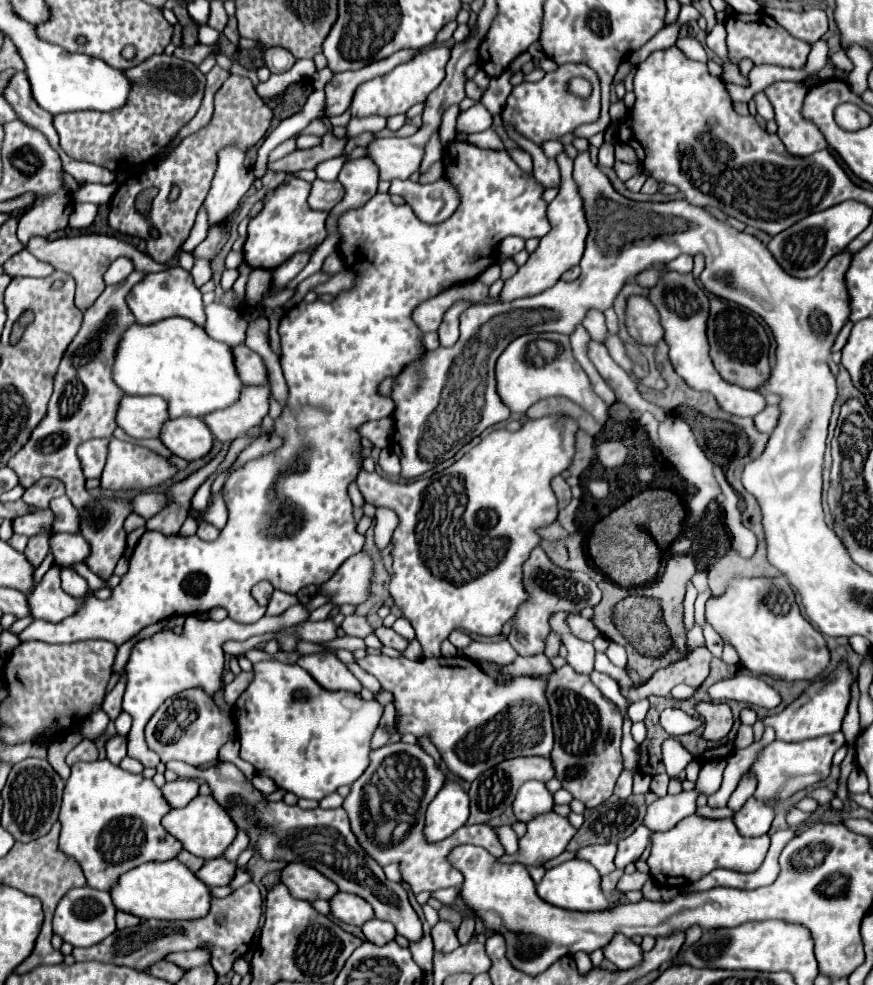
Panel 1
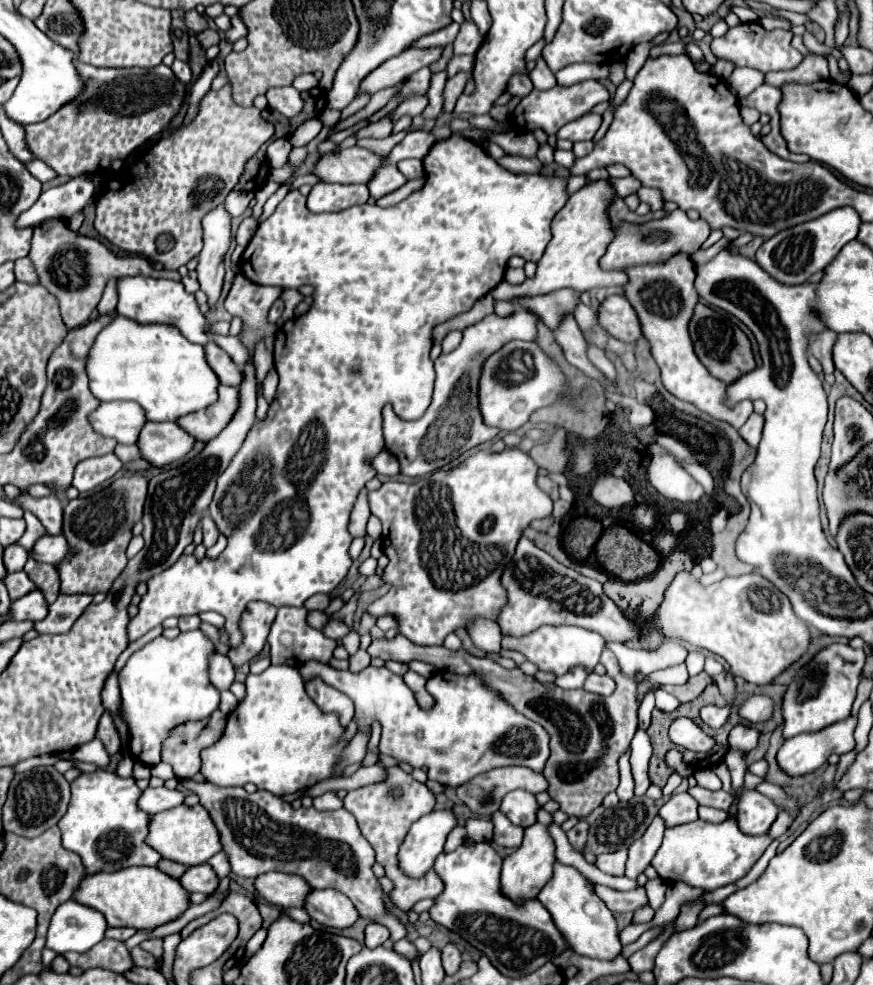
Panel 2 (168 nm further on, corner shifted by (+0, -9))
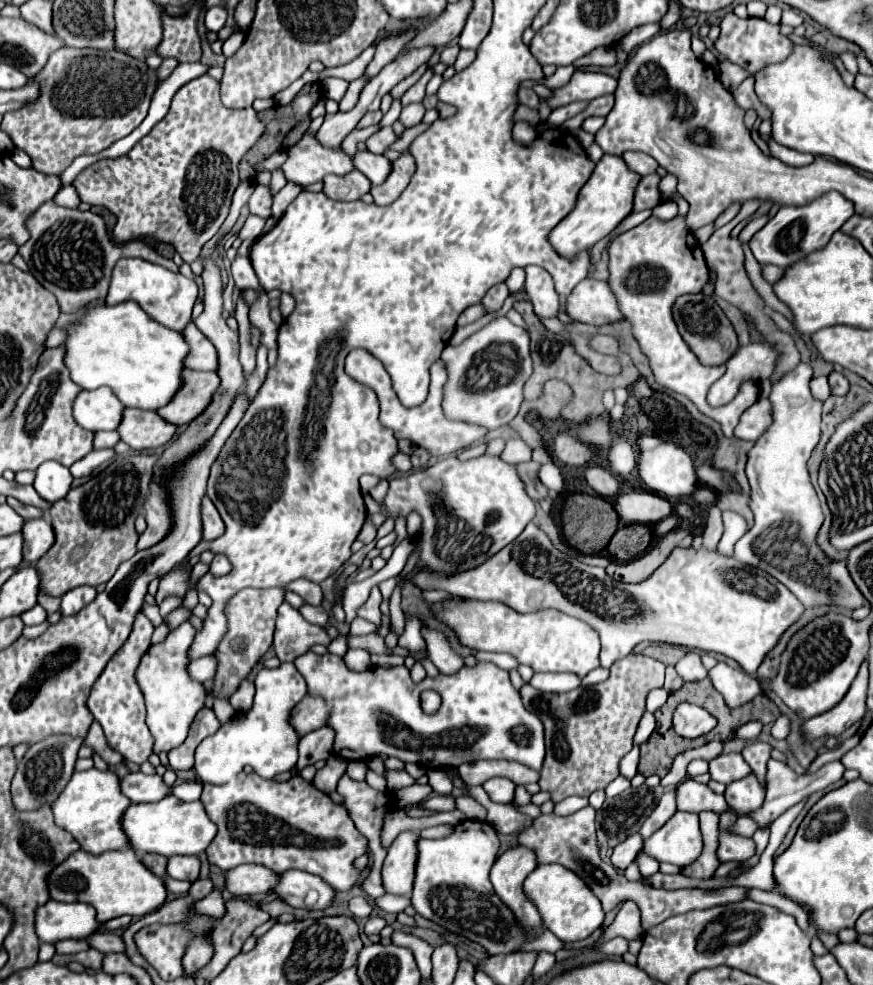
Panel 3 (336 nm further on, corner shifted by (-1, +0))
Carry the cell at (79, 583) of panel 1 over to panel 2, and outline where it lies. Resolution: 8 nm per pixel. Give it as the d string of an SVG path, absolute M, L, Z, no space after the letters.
M58 595L50 613L36 623L36 629L40 633L66 633L90 603L92 595Z

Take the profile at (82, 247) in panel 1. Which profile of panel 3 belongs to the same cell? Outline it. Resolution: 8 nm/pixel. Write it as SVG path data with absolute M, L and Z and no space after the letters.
M51 200L45 202L27 222L31 238L27 244L19 248L19 254L29 264L29 272L49 290L55 294L61 312L77 314L87 308L95 300L105 300L111 270L117 260L121 258L143 258L147 262L165 266L171 272L179 272L175 262L159 256L151 246L141 240L131 240L127 244L113 244L107 236L107 228L101 216L81 210L69 210L53 204Z

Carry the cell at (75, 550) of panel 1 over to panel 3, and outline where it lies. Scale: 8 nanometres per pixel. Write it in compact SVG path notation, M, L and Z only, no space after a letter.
M35 518L35 520L27 520L23 526L23 560L25 562L37 562L41 560L43 554L49 552L49 548L55 544L55 532L51 522L47 522L45 518Z

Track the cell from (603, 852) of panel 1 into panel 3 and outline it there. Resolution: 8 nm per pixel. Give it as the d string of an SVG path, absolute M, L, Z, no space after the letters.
M633 834L629 836L627 840L623 840L621 844L617 844L613 848L613 854L611 854L611 864L619 870L625 870L637 856L637 852L641 852L643 848L643 840L639 834Z

